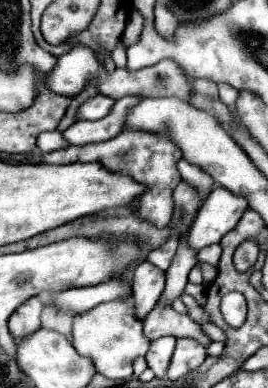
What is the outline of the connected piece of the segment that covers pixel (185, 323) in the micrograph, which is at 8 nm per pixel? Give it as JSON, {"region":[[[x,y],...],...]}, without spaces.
{"region":[[[161,299],[157,301],[155,309],[147,315],[145,335],[151,341],[159,339],[159,337],[165,337],[165,335],[171,335],[171,337],[189,337],[189,339],[195,339],[203,347],[211,345],[209,335],[201,329],[199,323],[191,321],[187,315],[177,313],[169,303],[165,303]]]}

